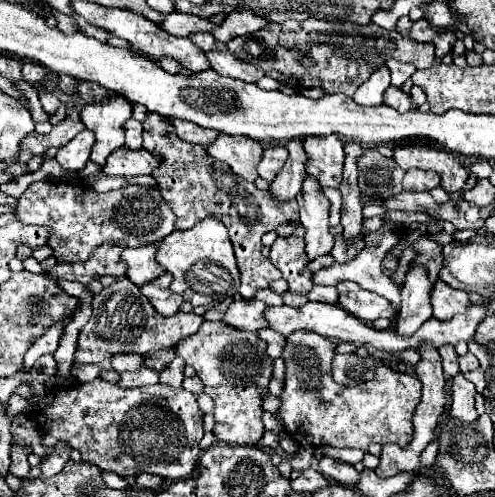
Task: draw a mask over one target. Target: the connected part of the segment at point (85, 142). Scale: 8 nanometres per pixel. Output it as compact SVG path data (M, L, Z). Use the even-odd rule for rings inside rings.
M84 129L70 143L66 143L66 147L58 149L56 159L66 171L80 171L90 157L92 145L94 145L94 133L90 129Z

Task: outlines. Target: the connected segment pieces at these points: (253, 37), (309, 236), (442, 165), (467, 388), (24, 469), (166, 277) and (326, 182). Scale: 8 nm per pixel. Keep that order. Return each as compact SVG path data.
M306 19L298 27L280 29L278 23L270 23L262 31L234 37L226 43L228 51L242 61L254 63L268 77L288 87L324 87L328 93L344 93L348 97L388 59L412 63L414 67L430 67L434 61L434 45L418 43L406 37L394 41L394 33L374 23L358 25L350 21L334 23L322 19Z
M306 177L300 193L296 195L300 207L300 223L306 229L306 255L314 261L320 255L328 255L334 247L334 237L328 231L328 199L320 193L320 185Z
M408 145L408 147L394 147L394 161L404 171L408 169L426 169L434 171L442 177L442 189L452 193L460 191L466 185L468 171L462 167L452 153L440 151L426 145Z
M456 375L456 379L452 379L452 407L450 407L450 415L454 419L464 421L464 423L476 421L478 413L474 409L474 395L476 395L474 385L468 379L464 379L462 375Z
M12 447L12 465L10 465L10 473L24 479L30 471L30 465L28 465L28 455L30 455L30 447Z
M164 273L164 275L160 275L158 279L154 279L154 281L150 281L150 283L144 283L142 287L140 287L140 291L142 291L142 295L152 303L152 307L158 311L158 313L162 313L164 317L170 317L170 315L174 315L174 313L178 313L178 309L180 309L180 305L182 305L182 295L178 295L178 293L174 293L172 289L170 289L170 283L172 283L172 275L170 273Z
M338 135L304 139L308 153L306 171L323 187L338 188L342 180L342 139Z

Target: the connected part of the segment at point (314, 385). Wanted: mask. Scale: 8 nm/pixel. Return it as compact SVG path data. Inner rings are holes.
M296 331L288 337L282 353L286 361L286 383L280 395L282 407L276 413L278 421L282 421L298 445L332 445L362 451L368 451L370 443L398 443L406 447L412 431L410 415L414 415L422 391L420 379L380 367L372 381L346 387L330 379L330 349L334 349L330 339L310 335L308 331Z

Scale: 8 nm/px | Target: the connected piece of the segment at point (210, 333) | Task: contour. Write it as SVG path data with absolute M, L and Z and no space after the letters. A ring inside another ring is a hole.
M204 321L198 333L182 339L176 355L196 369L202 379L204 393L214 401L214 435L220 443L258 445L264 435L262 401L268 395L274 359L266 355L266 343L256 333L238 331L222 321Z

